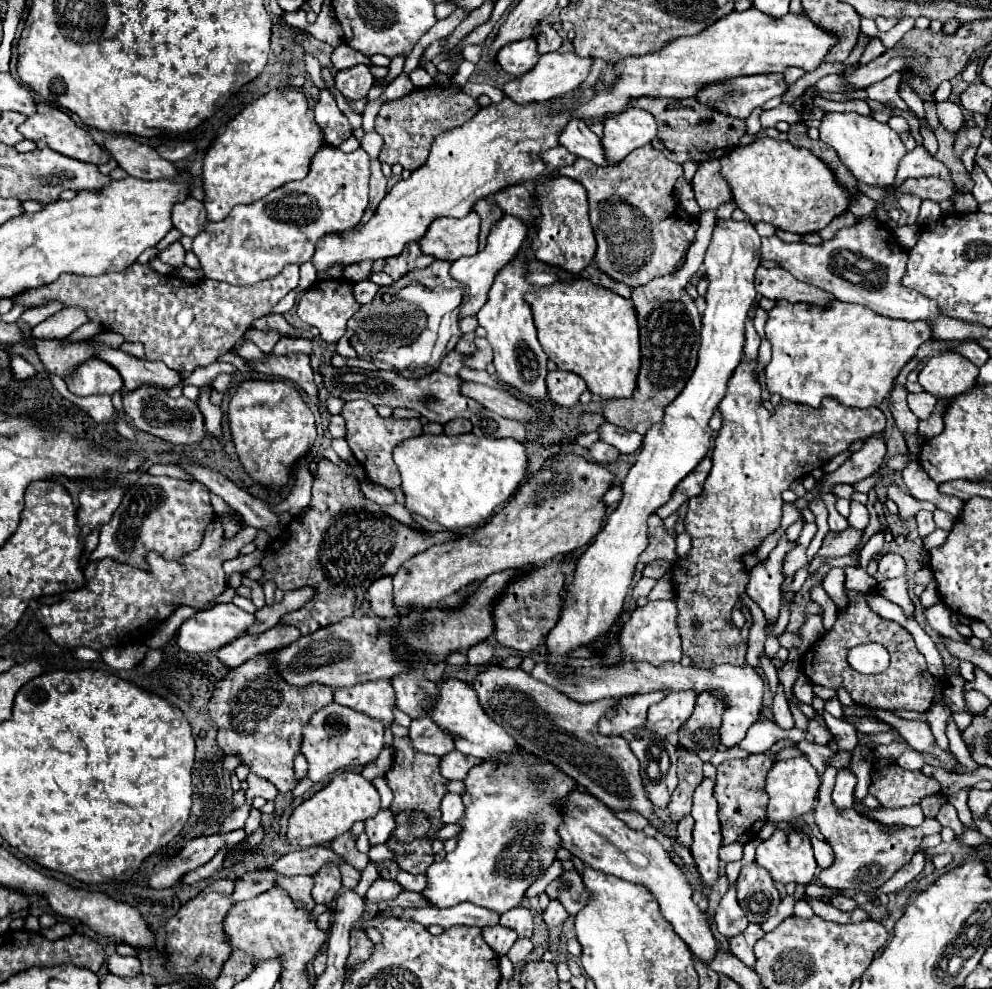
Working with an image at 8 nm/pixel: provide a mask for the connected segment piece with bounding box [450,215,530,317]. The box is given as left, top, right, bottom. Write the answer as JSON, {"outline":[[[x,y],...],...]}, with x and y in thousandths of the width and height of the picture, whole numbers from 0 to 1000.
{"outline":[[[508,217],[506,223],[500,223],[500,228],[496,228],[490,250],[486,254],[482,254],[476,260],[464,260],[456,266],[454,278],[472,292],[472,304],[464,308],[464,321],[482,316],[482,312],[490,306],[490,298],[498,286],[498,280],[504,276],[504,272],[508,272],[522,258],[528,244],[532,242],[532,236],[534,236],[534,225],[522,219],[516,219],[516,217]]]}

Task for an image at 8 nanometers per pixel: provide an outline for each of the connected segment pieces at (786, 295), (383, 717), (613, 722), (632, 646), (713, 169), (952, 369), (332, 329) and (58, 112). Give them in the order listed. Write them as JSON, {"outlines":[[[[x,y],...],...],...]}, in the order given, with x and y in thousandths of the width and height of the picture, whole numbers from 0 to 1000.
{"outlines":[[[[766,270],[762,272],[762,294],[778,304],[786,304],[792,302],[796,306],[821,306],[821,308],[833,308],[835,304],[839,304],[841,300],[821,288],[813,288],[802,284],[794,274],[780,270],[780,272],[772,272]]],[[[363,691],[351,697],[339,697],[337,709],[353,715],[361,721],[367,721],[379,729],[387,731],[387,737],[391,737],[397,729],[395,717],[399,711],[397,697],[393,691]]],[[[657,699],[651,703],[639,703],[639,705],[629,705],[623,709],[621,713],[621,723],[617,727],[607,725],[605,727],[605,741],[609,743],[627,743],[629,739],[637,739],[645,733],[649,733],[651,729],[651,719],[655,713],[667,709],[671,705],[671,701],[667,699]]],[[[655,608],[649,614],[641,614],[625,640],[625,652],[631,668],[653,668],[657,672],[683,670],[689,664],[686,646],[681,634],[681,610],[677,608]]],[[[714,161],[714,163],[706,165],[706,169],[698,181],[698,189],[700,189],[702,203],[708,213],[724,211],[726,207],[730,207],[738,201],[736,187],[730,183],[730,179],[726,175],[726,163],[722,163],[722,161]]],[[[950,355],[946,361],[935,363],[925,377],[925,387],[933,397],[940,397],[944,403],[952,403],[980,393],[984,389],[984,381],[984,369],[962,355]]],[[[335,282],[335,284],[319,284],[310,294],[304,296],[304,302],[298,310],[300,321],[319,331],[323,335],[325,345],[329,347],[339,347],[347,339],[347,331],[351,323],[363,312],[363,306],[355,298],[355,286],[349,282]]],[[[38,104],[36,106],[36,114],[30,116],[22,126],[20,126],[20,134],[34,143],[40,151],[42,149],[50,149],[52,153],[60,155],[60,157],[67,157],[67,159],[73,159],[73,161],[79,161],[79,163],[89,163],[89,165],[95,165],[95,167],[103,167],[109,163],[109,157],[107,153],[95,145],[95,141],[83,130],[79,128],[63,110],[54,108],[54,106],[48,106],[48,104]]]]}

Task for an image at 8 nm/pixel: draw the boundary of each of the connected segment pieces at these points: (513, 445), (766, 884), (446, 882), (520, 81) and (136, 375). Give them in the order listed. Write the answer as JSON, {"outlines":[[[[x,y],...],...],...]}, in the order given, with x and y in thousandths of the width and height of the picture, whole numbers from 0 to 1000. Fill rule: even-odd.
{"outlines":[[[[421,440],[403,446],[397,468],[405,480],[409,515],[454,535],[490,529],[500,515],[514,505],[530,482],[528,450],[516,444],[472,440]]],[[[762,873],[750,875],[746,879],[742,891],[742,907],[756,933],[770,933],[776,925],[782,923],[786,913],[786,905],[778,887]]],[[[522,761],[518,771],[512,774],[488,769],[472,782],[468,794],[470,824],[464,830],[468,840],[462,846],[460,858],[429,881],[431,895],[423,903],[433,917],[450,919],[472,911],[506,925],[524,915],[528,901],[546,885],[546,881],[532,881],[532,873],[508,873],[506,862],[518,854],[526,854],[526,850],[534,858],[535,852],[545,872],[542,879],[552,878],[560,870],[559,858],[567,856],[561,843],[565,810],[583,794],[558,774],[534,761]],[[538,786],[548,788],[538,790]]],[[[563,52],[550,54],[532,74],[512,82],[506,88],[506,94],[512,96],[520,104],[548,104],[554,98],[565,98],[565,96],[581,92],[583,86],[593,78],[595,66],[597,66],[595,58],[589,60],[589,58],[583,58],[581,54],[563,54]]],[[[97,349],[95,359],[117,371],[117,375],[123,379],[125,395],[133,395],[143,389],[159,389],[165,393],[183,389],[181,377],[169,373],[163,365],[137,363],[131,357],[125,357],[123,353],[113,353],[109,349]]]]}

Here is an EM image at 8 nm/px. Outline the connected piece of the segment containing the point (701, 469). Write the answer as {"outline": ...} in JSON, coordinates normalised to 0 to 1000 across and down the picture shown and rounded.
{"outline":[[[714,462],[708,464],[706,470],[704,470],[694,482],[690,482],[690,486],[685,486],[685,490],[681,490],[681,494],[679,494],[679,498],[677,498],[673,511],[667,511],[661,519],[663,519],[667,525],[671,525],[671,523],[677,521],[688,509],[692,509],[696,503],[706,501],[706,498],[708,498],[708,492],[710,492],[710,486],[712,486],[712,482],[714,482],[716,472],[718,472],[718,466],[716,466]]]}

